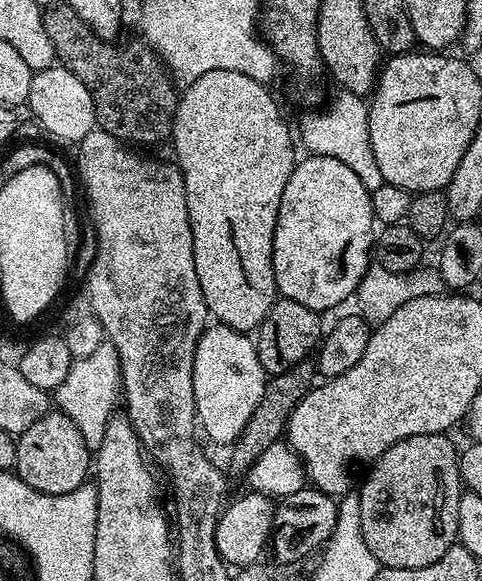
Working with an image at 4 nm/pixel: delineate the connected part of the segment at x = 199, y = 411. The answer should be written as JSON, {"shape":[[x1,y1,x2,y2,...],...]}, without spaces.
{"shape":[[220,322,207,326,196,345,192,365,194,409,201,434,206,434,214,443,232,445,240,437,244,425,248,425,248,417,256,413,267,382,255,340,249,334,225,327]]}

